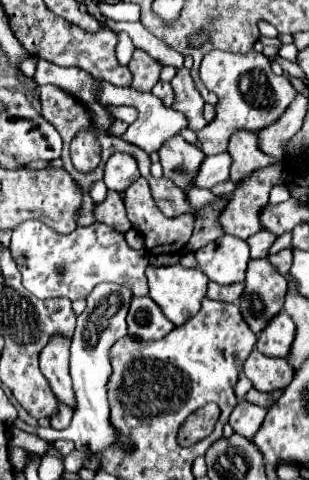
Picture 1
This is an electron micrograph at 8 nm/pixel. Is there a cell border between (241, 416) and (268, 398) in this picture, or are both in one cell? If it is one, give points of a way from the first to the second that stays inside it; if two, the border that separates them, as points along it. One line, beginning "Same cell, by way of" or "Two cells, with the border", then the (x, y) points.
Two cells, with the border (244, 400), (249, 401), (254, 405), (263, 407), (267, 410)

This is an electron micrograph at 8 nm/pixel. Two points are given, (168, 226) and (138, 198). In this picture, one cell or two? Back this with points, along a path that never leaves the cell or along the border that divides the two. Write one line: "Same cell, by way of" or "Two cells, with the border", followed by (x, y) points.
Same cell, by way of (147, 214), (138, 208)

